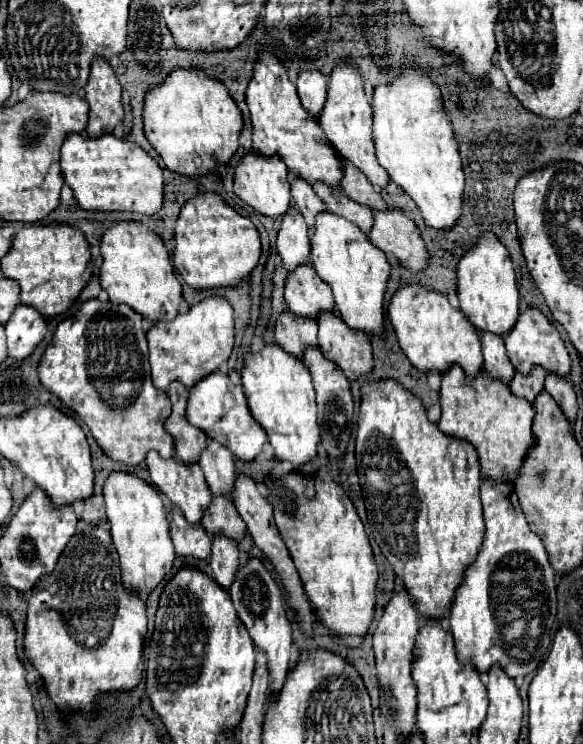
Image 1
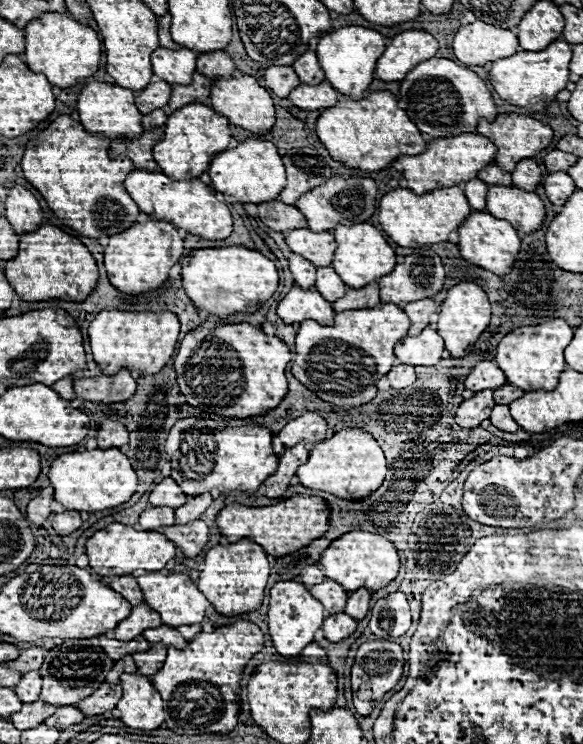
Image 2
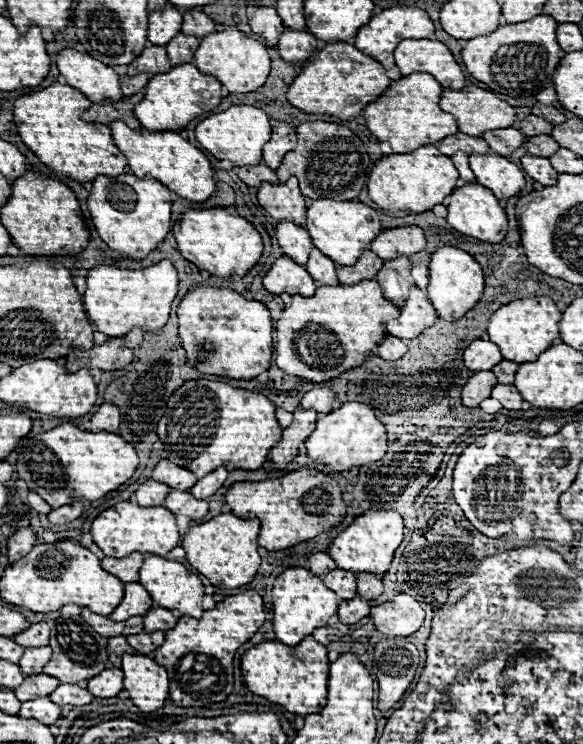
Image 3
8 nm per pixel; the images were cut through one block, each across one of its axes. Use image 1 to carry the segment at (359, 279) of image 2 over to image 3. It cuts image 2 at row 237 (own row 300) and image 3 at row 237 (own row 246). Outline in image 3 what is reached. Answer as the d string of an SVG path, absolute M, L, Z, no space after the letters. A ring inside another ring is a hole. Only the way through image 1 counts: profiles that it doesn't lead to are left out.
M314 200L308 208L306 228L312 236L314 246L330 256L338 266L354 266L364 250L370 250L372 240L382 232L376 210L362 202L336 202L336 200Z

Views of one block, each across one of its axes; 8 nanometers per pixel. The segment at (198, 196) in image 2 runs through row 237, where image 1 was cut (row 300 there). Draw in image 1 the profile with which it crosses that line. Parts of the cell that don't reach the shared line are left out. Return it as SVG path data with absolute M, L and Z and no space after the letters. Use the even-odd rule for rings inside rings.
M208 296L198 304L192 304L188 312L178 314L170 322L156 322L148 334L150 366L154 386L168 390L172 380L180 380L186 388L196 384L200 378L216 372L222 362L228 360L234 344L234 318L232 306L224 296Z

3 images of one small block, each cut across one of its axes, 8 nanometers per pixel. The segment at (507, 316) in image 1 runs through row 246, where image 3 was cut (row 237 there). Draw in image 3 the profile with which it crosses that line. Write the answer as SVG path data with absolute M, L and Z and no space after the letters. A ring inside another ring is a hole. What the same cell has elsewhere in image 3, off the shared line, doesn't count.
M466 184L462 188L456 188L450 194L450 198L446 200L446 206L448 206L446 220L454 230L458 230L466 236L478 238L480 242L486 242L486 244L498 244L504 240L506 234L500 234L500 232L504 232L508 228L506 212L488 188L482 188L480 184Z

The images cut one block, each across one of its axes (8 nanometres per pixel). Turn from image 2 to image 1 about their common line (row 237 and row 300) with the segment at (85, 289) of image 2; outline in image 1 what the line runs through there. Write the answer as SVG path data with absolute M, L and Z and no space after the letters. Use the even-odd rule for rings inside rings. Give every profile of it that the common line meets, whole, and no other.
M44 224L46 234L40 234L40 225L25 226L12 240L10 252L2 258L2 272L20 284L20 302L34 306L42 316L52 318L68 310L78 298L80 290L90 278L90 246L84 234L72 224Z

